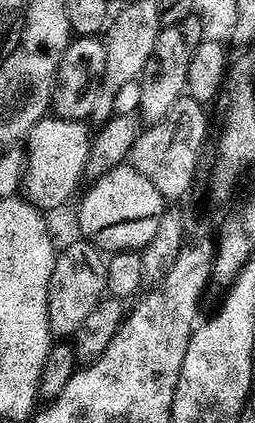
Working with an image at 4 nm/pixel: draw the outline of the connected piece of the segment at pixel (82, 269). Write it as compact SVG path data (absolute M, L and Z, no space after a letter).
M91 242L79 243L70 245L65 256L63 253L58 264L59 280L50 297L48 317L52 323L53 337L56 338L75 337L86 318L90 318L90 314L94 314L96 307L109 295L109 257Z

